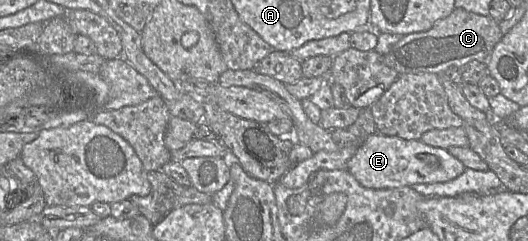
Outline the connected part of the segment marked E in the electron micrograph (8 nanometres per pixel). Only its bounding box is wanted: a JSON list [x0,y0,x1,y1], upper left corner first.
[346,133,466,189]

